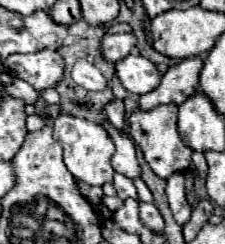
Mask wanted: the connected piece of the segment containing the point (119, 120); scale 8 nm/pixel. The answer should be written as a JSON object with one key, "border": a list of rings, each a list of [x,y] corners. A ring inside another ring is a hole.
{"border":[[[120,99],[108,103],[106,115],[108,115],[110,125],[112,125],[118,133],[124,133],[124,103],[122,103]]]}

